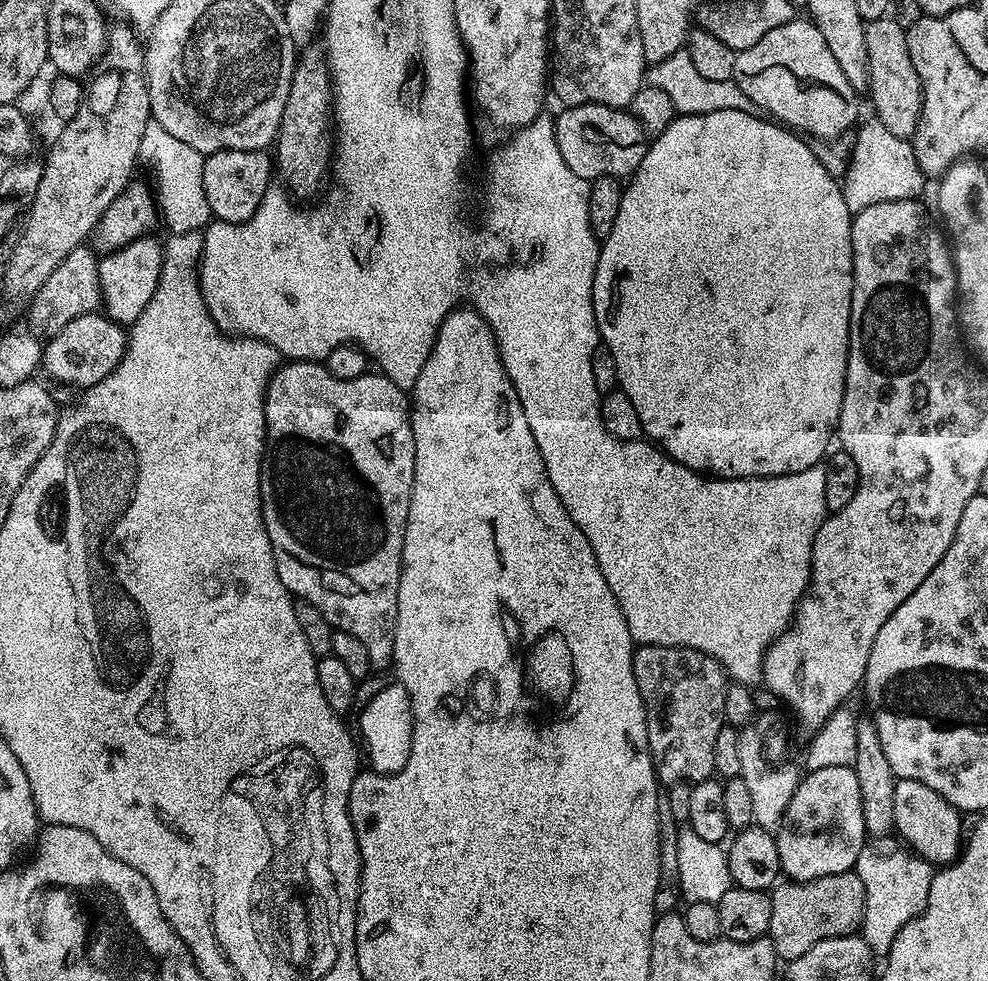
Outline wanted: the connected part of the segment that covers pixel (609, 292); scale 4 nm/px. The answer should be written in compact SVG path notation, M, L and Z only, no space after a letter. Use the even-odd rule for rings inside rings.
M714 110L714 114L677 115L671 126L665 132L659 133L649 143L642 162L636 167L627 184L620 194L618 218L614 218L614 226L610 226L610 234L600 244L600 257L596 263L596 273L592 283L592 305L594 306L596 328L600 331L603 347L607 348L610 358L614 362L619 391L624 392L626 398L630 398L630 402L634 404L634 410L638 412L638 422L642 424L644 436L651 443L657 445L665 456L669 456L677 464L681 464L683 468L691 468L693 472L707 474L712 478L749 480L759 476L798 474L802 470L817 467L825 459L826 453L829 451L828 443L831 440L833 443L834 433L840 423L842 398L846 386L848 327L850 326L850 306L852 305L852 217L854 214L846 206L844 190L838 183L837 177L828 173L826 166L822 166L822 162L818 162L818 158L812 153L811 143L807 139L801 138L797 133L773 122L771 119L761 118L752 112Z

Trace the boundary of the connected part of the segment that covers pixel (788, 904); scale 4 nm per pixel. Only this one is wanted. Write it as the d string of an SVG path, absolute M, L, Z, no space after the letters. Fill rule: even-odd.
M853 870L814 878L810 882L780 882L774 888L774 903L770 906L770 926L767 939L772 941L777 957L787 962L806 954L814 942L835 936L851 936L864 920L866 890L862 878Z

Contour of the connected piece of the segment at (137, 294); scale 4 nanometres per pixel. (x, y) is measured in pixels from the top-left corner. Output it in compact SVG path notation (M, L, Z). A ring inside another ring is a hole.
M155 235L139 236L134 242L122 246L116 252L110 252L99 257L96 269L100 283L100 298L102 301L103 315L121 326L131 326L146 308L146 302L154 296L154 290L160 277L160 266L164 261L161 241L155 240Z

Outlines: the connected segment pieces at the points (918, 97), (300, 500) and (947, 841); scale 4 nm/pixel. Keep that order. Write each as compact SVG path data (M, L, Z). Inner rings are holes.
M891 15L880 20L865 23L866 62L868 63L868 91L872 96L872 108L875 119L886 126L898 138L909 139L918 126L918 118L922 110L922 90L918 70L914 70L914 62L910 62L910 46L906 46L908 33L905 25L892 20Z
M311 360L284 362L273 372L264 390L264 456L260 459L260 509L264 519L264 529L270 538L278 578L282 586L296 600L310 602L332 624L337 632L354 634L358 642L366 648L369 665L376 670L389 667L394 654L394 626L396 625L396 603L398 602L398 578L402 562L402 546L406 518L412 493L414 478L414 434L410 400L405 389L390 382L383 374L365 374L358 378L334 378L323 363Z
M897 779L894 786L894 822L895 831L916 855L921 856L933 866L947 866L962 851L962 832L960 836L961 813L957 812L950 802L942 798L942 794L934 794L930 786L922 786L922 782Z

